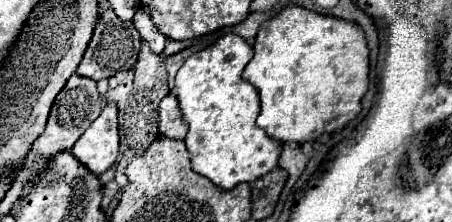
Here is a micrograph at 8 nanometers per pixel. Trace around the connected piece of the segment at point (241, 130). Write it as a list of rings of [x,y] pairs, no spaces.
[[[224,35],[214,45],[194,53],[186,63],[180,67],[176,75],[174,93],[180,101],[180,109],[184,115],[184,121],[188,123],[188,135],[186,135],[186,147],[190,151],[190,163],[192,169],[204,177],[208,177],[214,185],[228,191],[240,183],[252,183],[264,173],[270,173],[278,165],[278,157],[282,151],[282,143],[266,135],[264,129],[256,125],[256,117],[260,113],[260,97],[258,89],[242,79],[242,71],[252,59],[252,45],[244,41],[238,35]]]

